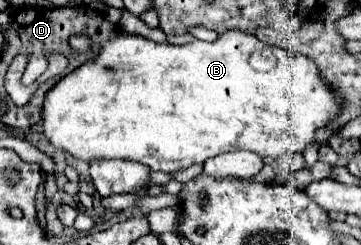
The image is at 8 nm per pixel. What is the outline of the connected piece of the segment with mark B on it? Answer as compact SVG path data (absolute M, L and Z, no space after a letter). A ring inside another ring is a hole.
M231 30L231 32L221 34L215 42L193 40L193 42L175 46L175 44L159 44L159 42L153 42L143 36L121 32L113 40L107 40L105 44L101 44L101 52L93 60L85 62L83 66L79 66L71 74L67 74L63 80L59 80L51 88L51 92L47 92L45 102L43 102L43 122L45 122L45 136L49 138L49 142L55 148L69 152L83 162L89 158L123 158L123 160L139 162L153 172L155 170L175 172L175 170L189 168L195 162L205 162L207 158L213 158L215 154L233 152L233 150L249 150L249 152L259 154L261 158L283 158L287 154L305 152L309 146L317 144L315 132L321 128L327 128L329 122L341 112L341 106L343 106L341 96L337 94L337 90L331 90L323 82L323 78L319 76L319 68L313 60L309 60L305 54L299 54L299 52L293 52L287 48L263 44L253 34Z

